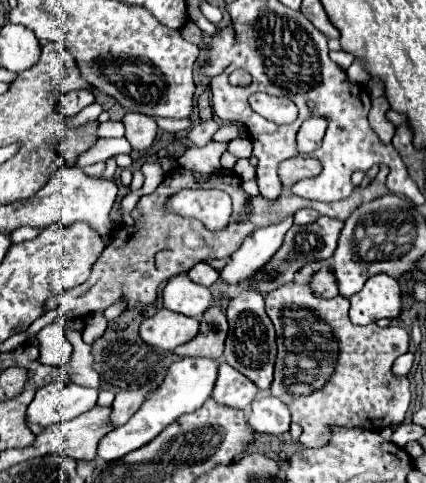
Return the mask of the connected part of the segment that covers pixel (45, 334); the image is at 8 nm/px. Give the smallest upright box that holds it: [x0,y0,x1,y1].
[37,324,72,368]

